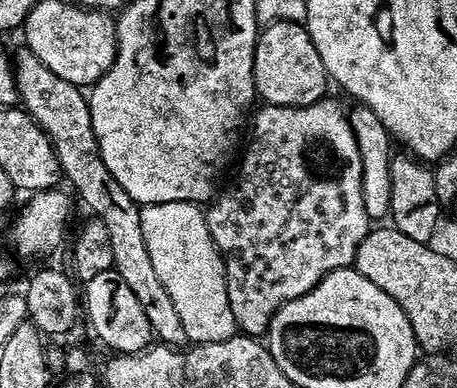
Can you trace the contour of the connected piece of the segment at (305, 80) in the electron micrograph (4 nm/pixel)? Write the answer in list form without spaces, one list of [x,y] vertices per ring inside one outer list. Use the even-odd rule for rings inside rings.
[[[277,20],[258,31],[253,59],[253,86],[256,95],[260,99],[262,96],[265,104],[292,108],[315,104],[326,95],[325,84],[327,85],[327,77],[323,58],[319,58],[319,50],[315,50],[315,42],[311,42],[311,34],[304,23]]]

